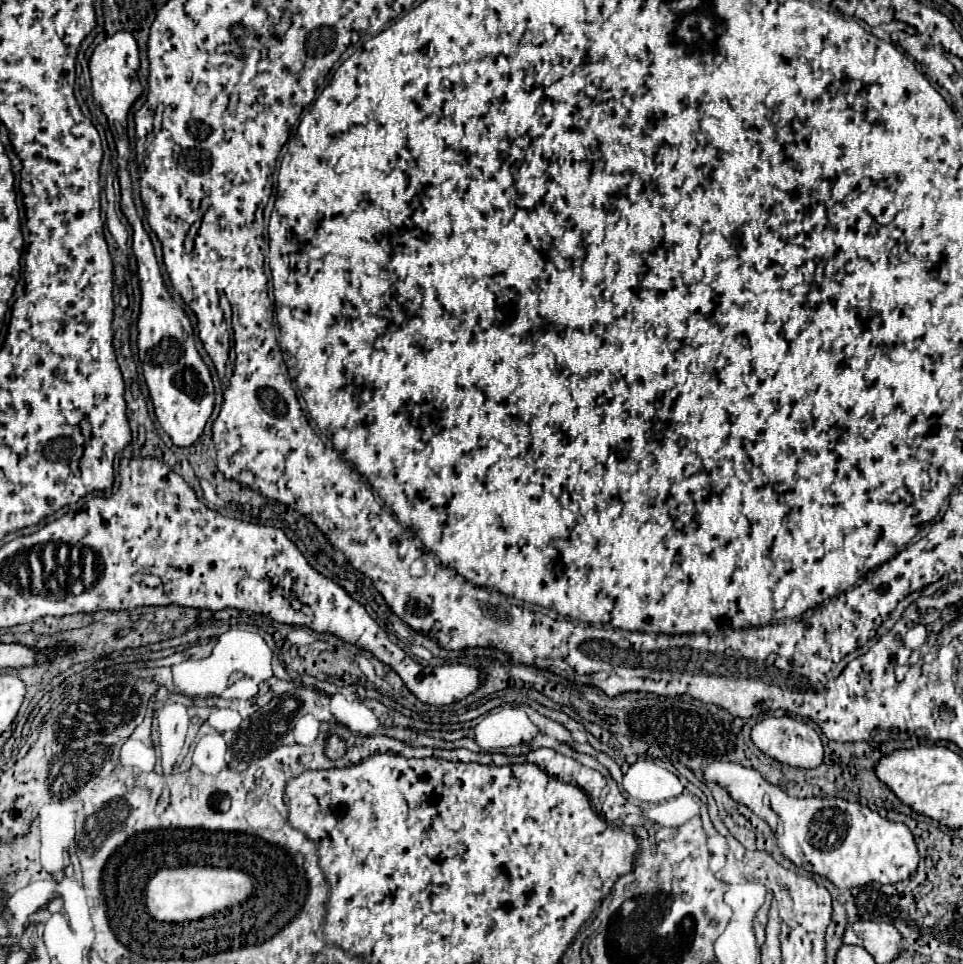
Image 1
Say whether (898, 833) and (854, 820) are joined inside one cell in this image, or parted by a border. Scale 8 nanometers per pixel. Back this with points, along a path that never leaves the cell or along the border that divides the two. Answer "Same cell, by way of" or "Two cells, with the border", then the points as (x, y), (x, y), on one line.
Same cell, by way of (876, 842)

